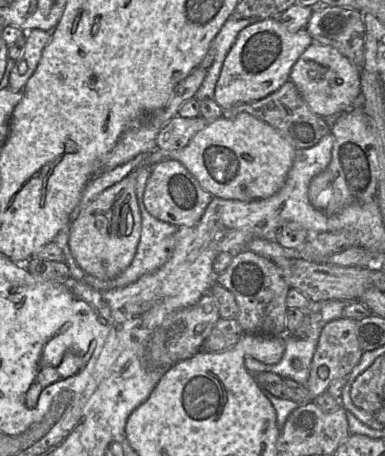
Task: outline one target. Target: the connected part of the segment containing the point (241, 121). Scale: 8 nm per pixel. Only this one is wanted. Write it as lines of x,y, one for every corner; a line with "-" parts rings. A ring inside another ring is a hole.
246,112
233,119
220,117
205,125
179,150
156,148
148,153
146,166
177,160
213,197
249,202
268,198
284,185
296,149
271,125

